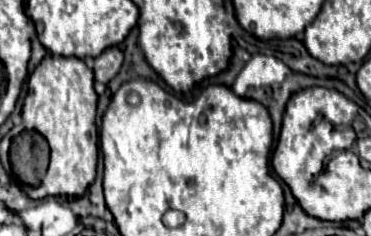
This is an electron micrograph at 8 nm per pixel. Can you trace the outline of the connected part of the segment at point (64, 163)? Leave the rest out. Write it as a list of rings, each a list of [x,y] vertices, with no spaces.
[[[47,54],[28,76],[27,94],[21,112],[23,126],[27,130],[37,130],[51,148],[51,164],[43,182],[37,188],[27,184],[21,186],[29,198],[79,198],[95,182],[99,156],[99,134],[95,122],[97,104],[98,95],[93,90],[93,72],[79,58]]]

